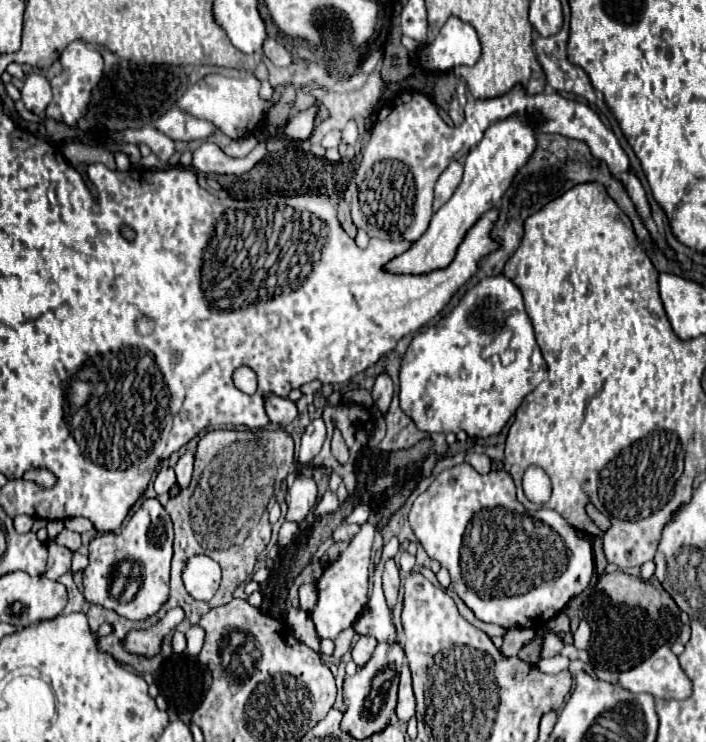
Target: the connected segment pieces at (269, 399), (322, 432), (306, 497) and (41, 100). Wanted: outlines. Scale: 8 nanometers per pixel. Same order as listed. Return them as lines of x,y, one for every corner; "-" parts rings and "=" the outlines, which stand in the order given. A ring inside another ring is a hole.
272,392
266,394
266,414
272,424
276,426
286,426
296,418
296,404
288,398
274,396
=
314,418
308,428
302,434
302,446
298,450
298,460
300,462
310,462
322,448
326,440
326,426
322,418
=
298,476
290,488
286,520
300,524
316,504
316,482
312,476
=
38,72
28,74
24,80
24,88
22,88
22,102
26,104
26,108
30,112
42,116
46,106
50,104
50,100
52,100
50,82

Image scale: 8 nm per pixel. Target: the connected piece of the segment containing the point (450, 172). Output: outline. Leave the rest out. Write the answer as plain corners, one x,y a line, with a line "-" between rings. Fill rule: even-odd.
454,160
440,174
440,178
436,182
436,190
434,190
434,210
438,210
442,204
446,204
450,200
450,196
454,194
454,190
458,188
458,184
462,180
462,172
464,172
464,166

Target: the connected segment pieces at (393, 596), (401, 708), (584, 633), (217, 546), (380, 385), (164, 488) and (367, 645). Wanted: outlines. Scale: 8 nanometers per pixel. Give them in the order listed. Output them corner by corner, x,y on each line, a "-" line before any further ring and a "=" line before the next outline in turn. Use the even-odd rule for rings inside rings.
388,560
384,566
384,576
382,576
382,584
384,584
384,596
388,602
390,612
396,606
398,600
398,586
400,586
400,578
398,578
398,566
394,564
394,560
=
408,666
402,668
400,674
400,686
398,686
398,704
396,704
396,718
400,722
408,722
416,712
416,702
412,694
412,682
410,682
410,670
=
580,618
578,630
574,632
574,646
576,648
586,648
588,640
590,640
590,626
588,626
588,622
584,618
=
212,430
206,432
196,448
196,470
188,488
178,496
170,498
166,512
172,518
174,528
173,558
170,572
170,596
160,612
152,618
158,620
170,608
182,608
186,618
178,626
180,632
186,632
190,626
198,624
200,616
210,608
228,604
232,592
246,582
252,572
256,558
266,550
272,526
264,522
264,512
268,500
274,494
274,478
278,472
300,472
306,464
294,460
294,440
284,430
260,430
260,432
236,432
236,430
-
212,502
212,504
208,504
-
212,506
212,510
210,510
-
194,554
206,554
222,566
222,582
216,596
208,602
194,600
182,584
182,568
186,560
=
380,372
376,376
376,382
374,382
374,388
372,388
372,398
374,398
374,406
378,410
382,410
386,414
388,406
390,406
390,400
392,400
392,380
386,372
=
162,468
154,480
154,490
158,494
164,494
172,488
172,484
176,482
176,476
174,476
174,470
172,468
=
360,636
360,640
352,648
352,660
358,666
364,666
370,660
374,648
376,648
376,638
372,638
372,636

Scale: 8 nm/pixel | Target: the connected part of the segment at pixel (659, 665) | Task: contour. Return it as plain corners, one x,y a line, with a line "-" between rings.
668,646
658,648
642,664
620,672
618,684
630,692
646,692
654,698
684,700
690,696
690,680

